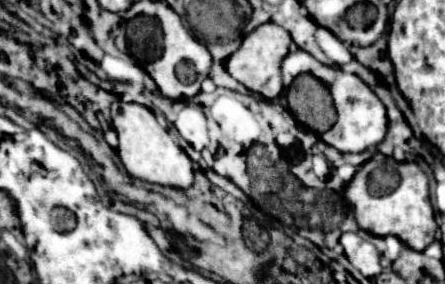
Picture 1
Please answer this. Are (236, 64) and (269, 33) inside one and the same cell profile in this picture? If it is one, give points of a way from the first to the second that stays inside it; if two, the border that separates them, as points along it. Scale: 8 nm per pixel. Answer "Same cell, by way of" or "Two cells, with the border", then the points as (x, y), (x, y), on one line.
Same cell, by way of (252, 50)

